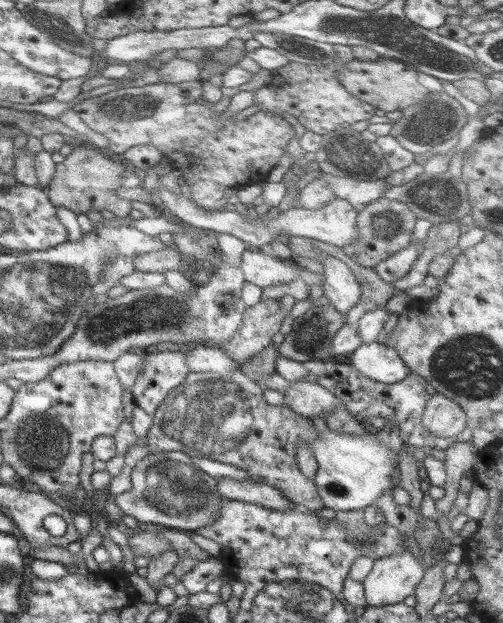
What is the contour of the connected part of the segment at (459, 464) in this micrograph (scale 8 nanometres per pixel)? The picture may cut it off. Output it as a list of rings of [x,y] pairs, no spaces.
[[[471,441],[463,444],[454,444],[445,450],[444,471],[446,480],[443,485],[443,497],[434,502],[436,509],[435,517],[446,516],[453,505],[453,500],[457,497],[459,479],[465,471],[472,470],[474,465],[479,462],[476,449]]]

